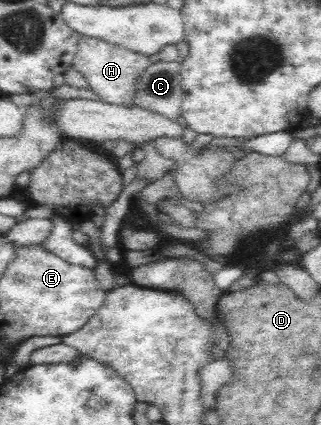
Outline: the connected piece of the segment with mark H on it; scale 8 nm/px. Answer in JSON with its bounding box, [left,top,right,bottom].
[73,35,152,108]

